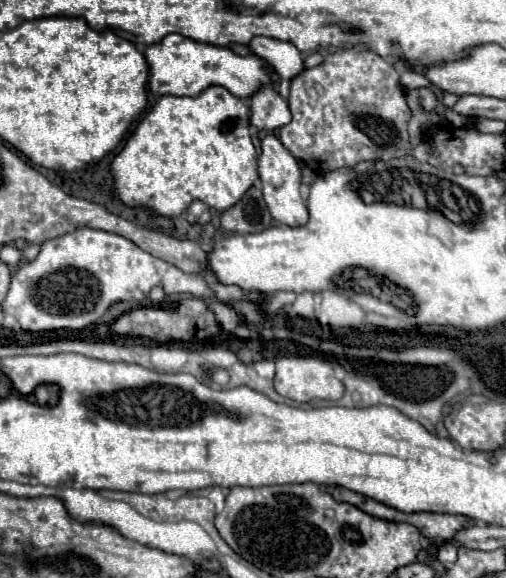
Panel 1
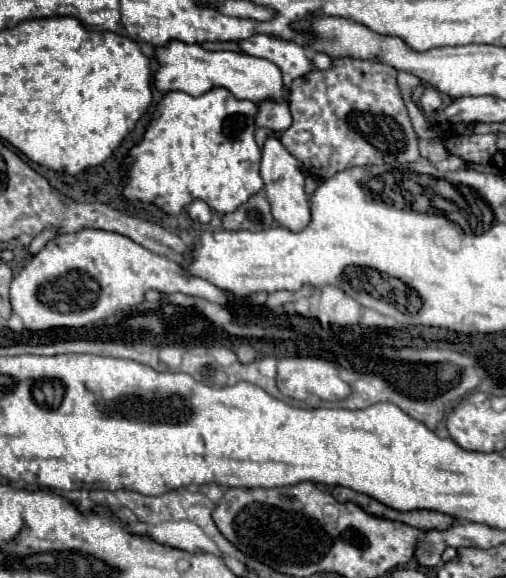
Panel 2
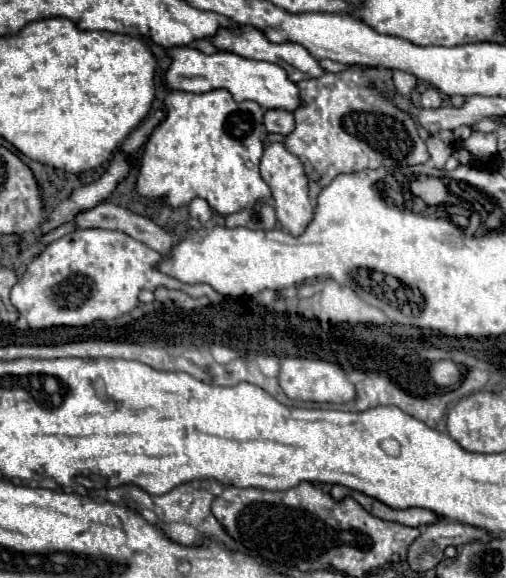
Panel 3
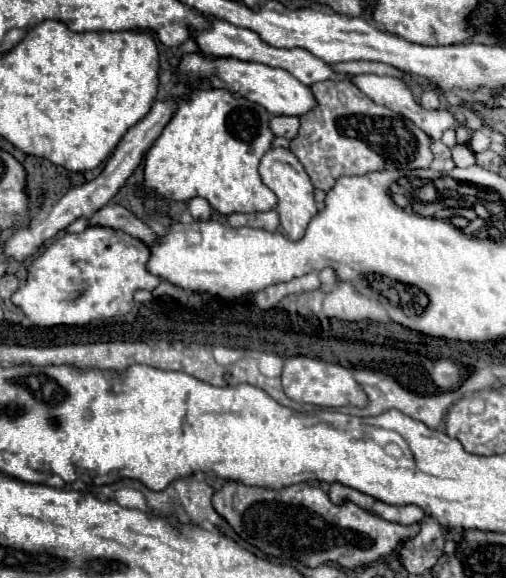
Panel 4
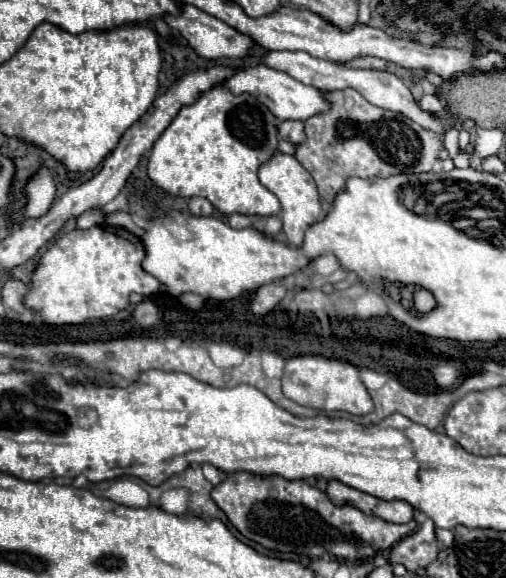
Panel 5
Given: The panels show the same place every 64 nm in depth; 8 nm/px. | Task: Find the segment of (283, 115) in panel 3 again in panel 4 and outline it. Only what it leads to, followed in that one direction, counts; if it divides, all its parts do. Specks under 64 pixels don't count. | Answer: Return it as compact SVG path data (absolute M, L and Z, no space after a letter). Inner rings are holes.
M272 116L270 118L270 128L276 136L284 136L288 140L292 140L298 132L300 120L296 116Z

